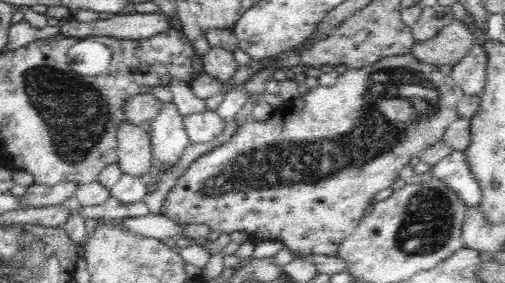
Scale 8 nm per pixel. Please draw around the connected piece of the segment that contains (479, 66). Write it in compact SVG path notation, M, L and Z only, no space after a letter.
M475 44L469 53L453 66L451 79L468 96L479 95L485 89L488 53L482 45Z

